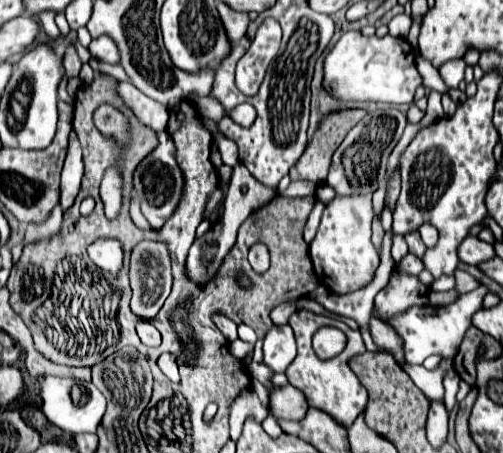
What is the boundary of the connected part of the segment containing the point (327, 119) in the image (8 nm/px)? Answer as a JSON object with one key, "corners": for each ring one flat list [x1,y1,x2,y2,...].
{"corners":[[345,109,333,111,319,121,319,127,309,141,301,159,291,167,291,181,313,181,315,185,325,183,327,171,331,165,331,157,337,147,343,143,345,135,367,115,363,109]]}

